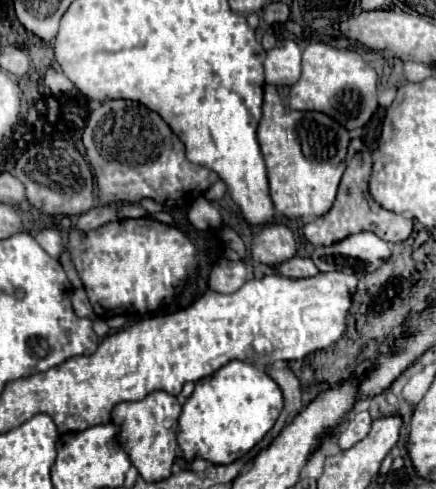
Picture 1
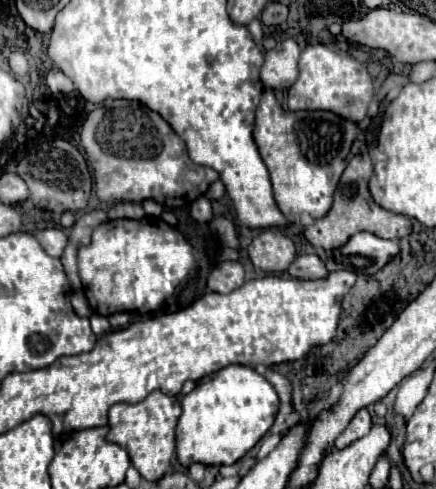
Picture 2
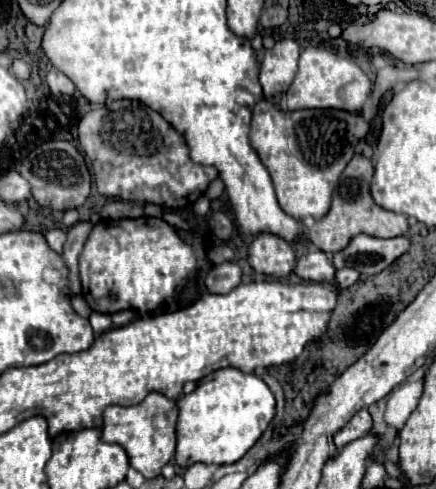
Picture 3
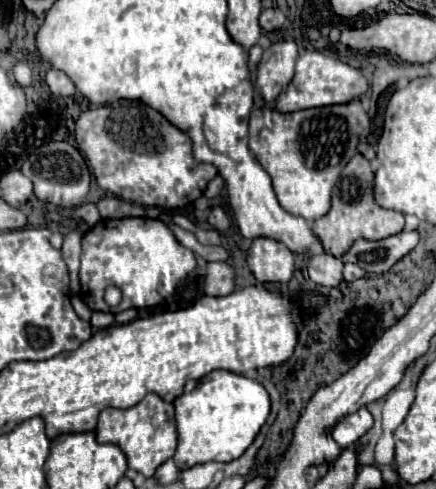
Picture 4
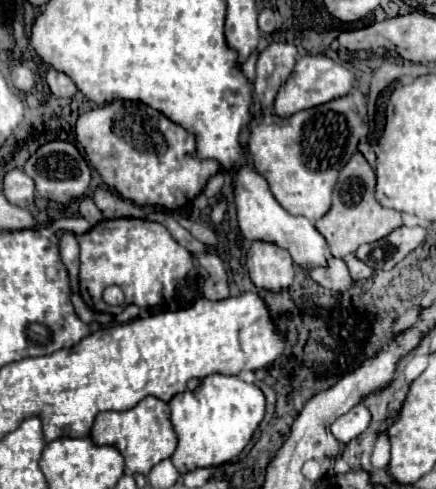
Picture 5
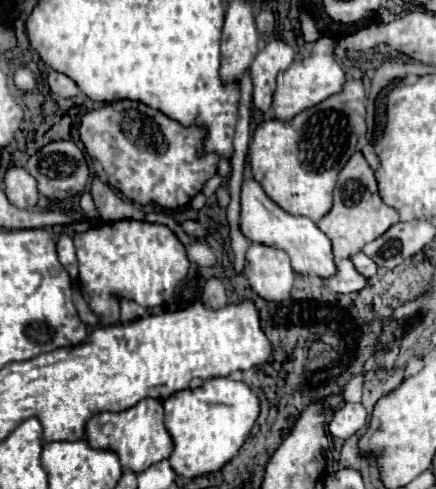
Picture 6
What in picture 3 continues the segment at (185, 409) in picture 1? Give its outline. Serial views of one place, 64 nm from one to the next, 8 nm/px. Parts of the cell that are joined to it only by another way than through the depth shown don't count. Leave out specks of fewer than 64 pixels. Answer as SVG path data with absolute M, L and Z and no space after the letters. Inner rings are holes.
M222 368L212 372L212 378L200 380L200 386L196 386L194 392L184 394L178 400L178 446L176 446L176 464L180 468L188 468L196 462L202 464L234 464L238 462L262 436L262 432L268 428L276 414L276 398L266 386L266 382L256 374L246 374L238 368Z

